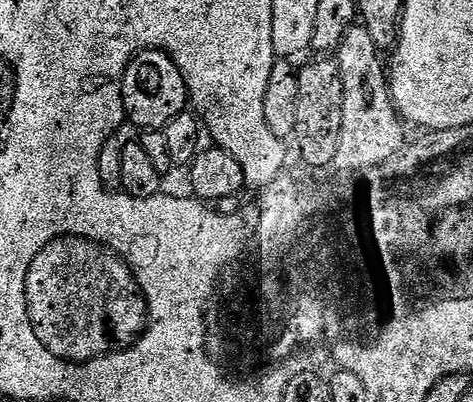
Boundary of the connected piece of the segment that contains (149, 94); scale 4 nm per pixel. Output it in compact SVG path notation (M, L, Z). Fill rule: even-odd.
M162 49L141 50L127 65L123 77L124 83L136 90L136 94L128 93L125 98L125 118L135 126L144 126L147 130L162 131L173 120L173 116L184 113L188 109L187 85L172 60L171 55L164 54Z

